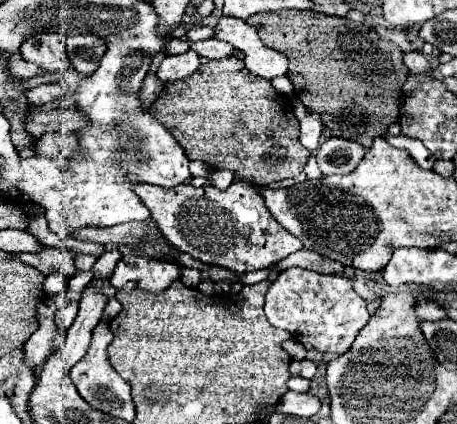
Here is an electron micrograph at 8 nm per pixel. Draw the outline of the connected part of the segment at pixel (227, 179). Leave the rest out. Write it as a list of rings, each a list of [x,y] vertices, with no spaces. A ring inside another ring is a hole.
[[[221,169],[221,171],[211,171],[207,175],[207,185],[211,187],[217,187],[217,189],[227,189],[233,181],[233,173],[227,171],[227,169]]]

